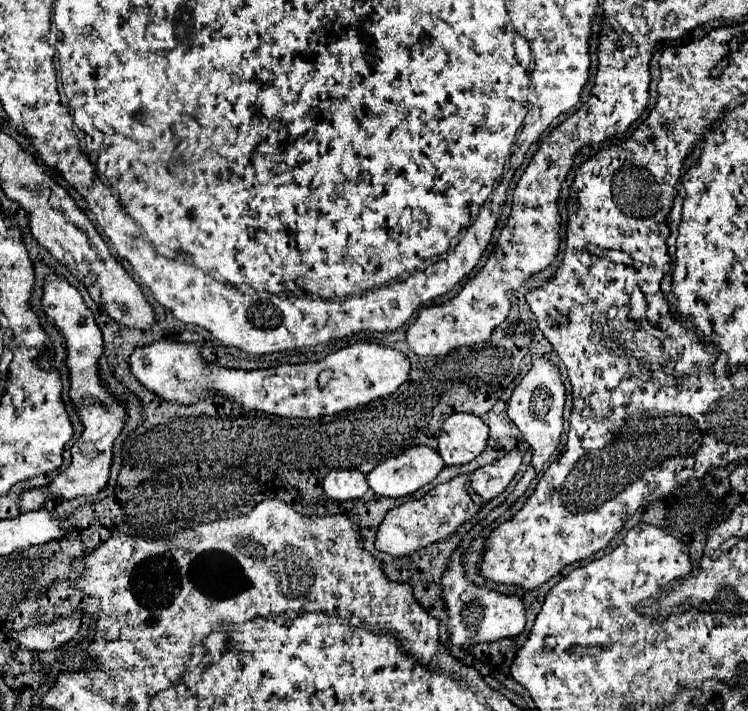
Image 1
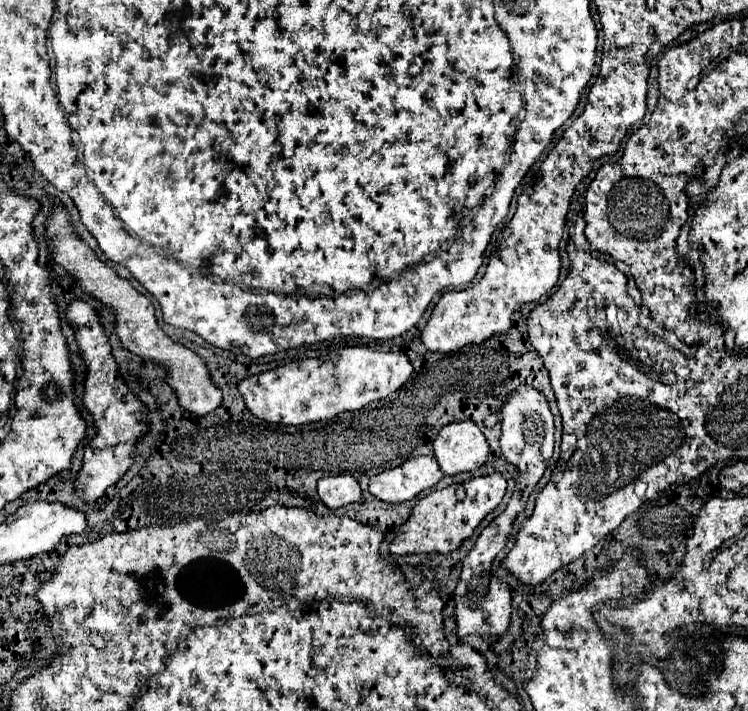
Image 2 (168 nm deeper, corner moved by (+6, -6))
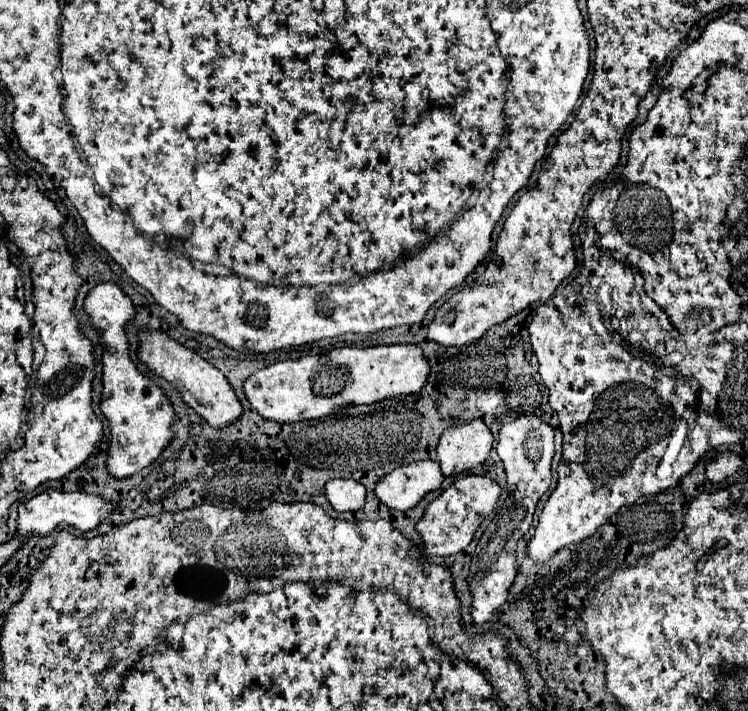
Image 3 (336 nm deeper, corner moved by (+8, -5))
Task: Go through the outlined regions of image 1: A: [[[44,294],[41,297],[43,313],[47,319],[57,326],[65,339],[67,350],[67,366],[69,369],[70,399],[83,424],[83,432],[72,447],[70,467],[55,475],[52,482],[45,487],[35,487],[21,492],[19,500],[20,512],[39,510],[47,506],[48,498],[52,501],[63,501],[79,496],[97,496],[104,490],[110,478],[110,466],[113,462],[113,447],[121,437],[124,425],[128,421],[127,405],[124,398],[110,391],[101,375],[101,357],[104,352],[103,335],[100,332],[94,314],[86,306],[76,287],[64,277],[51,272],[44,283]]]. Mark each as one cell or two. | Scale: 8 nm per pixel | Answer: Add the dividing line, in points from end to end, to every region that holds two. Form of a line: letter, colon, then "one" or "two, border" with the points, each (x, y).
A: one

